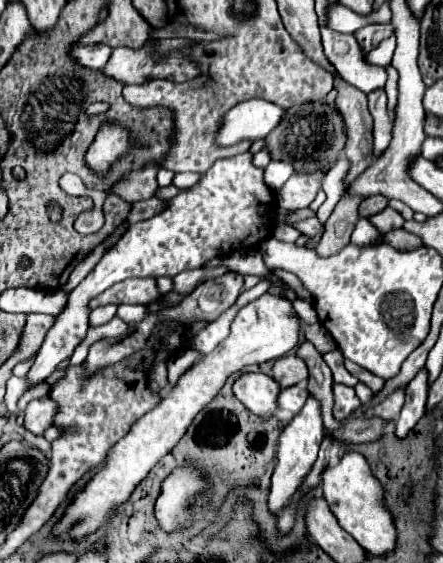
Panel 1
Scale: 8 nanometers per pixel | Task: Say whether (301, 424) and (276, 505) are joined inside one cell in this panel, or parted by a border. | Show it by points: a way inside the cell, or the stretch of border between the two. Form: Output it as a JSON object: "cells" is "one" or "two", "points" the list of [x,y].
{"cells":"one","points":[[283,466]]}

